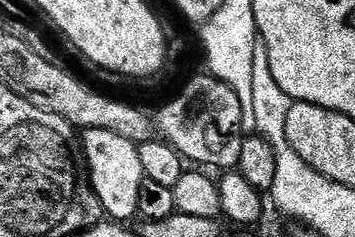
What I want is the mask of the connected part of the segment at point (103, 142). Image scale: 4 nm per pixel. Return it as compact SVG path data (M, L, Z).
M88 129L81 132L80 151L88 168L90 184L103 212L114 221L130 221L126 219L135 218L138 215L140 185L144 178L140 169L138 144L127 141L117 133L108 133L108 129Z

